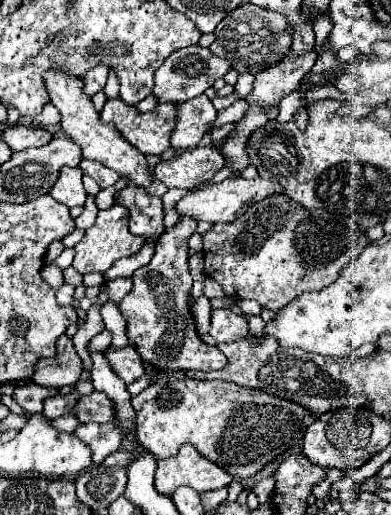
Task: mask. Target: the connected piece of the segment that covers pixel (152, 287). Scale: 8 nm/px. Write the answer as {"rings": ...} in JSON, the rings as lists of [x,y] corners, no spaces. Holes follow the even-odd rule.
{"rings":[[[180,218],[180,222],[162,234],[156,254],[150,264],[132,274],[132,290],[118,304],[126,318],[128,340],[144,362],[160,370],[218,370],[226,366],[226,356],[198,338],[194,318],[188,310],[188,294],[192,290],[192,276],[188,272],[188,238],[196,230],[196,220]],[[186,316],[186,320],[184,320]]]}

